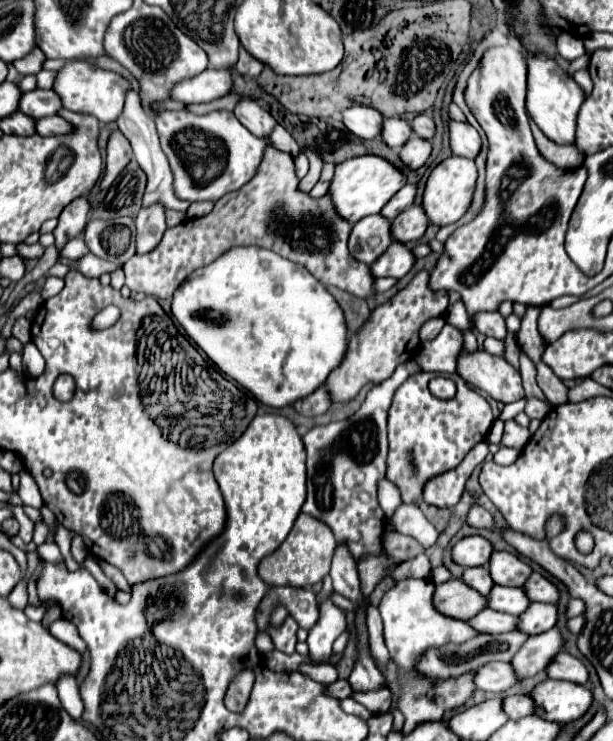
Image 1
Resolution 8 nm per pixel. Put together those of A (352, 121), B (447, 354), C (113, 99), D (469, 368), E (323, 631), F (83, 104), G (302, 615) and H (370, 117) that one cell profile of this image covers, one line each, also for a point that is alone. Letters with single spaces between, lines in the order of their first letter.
A H
B
C F
D
E
G

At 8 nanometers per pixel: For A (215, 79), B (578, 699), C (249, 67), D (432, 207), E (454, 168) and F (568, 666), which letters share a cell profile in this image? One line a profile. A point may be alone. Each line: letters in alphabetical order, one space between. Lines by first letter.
A
B
C
D E
F

